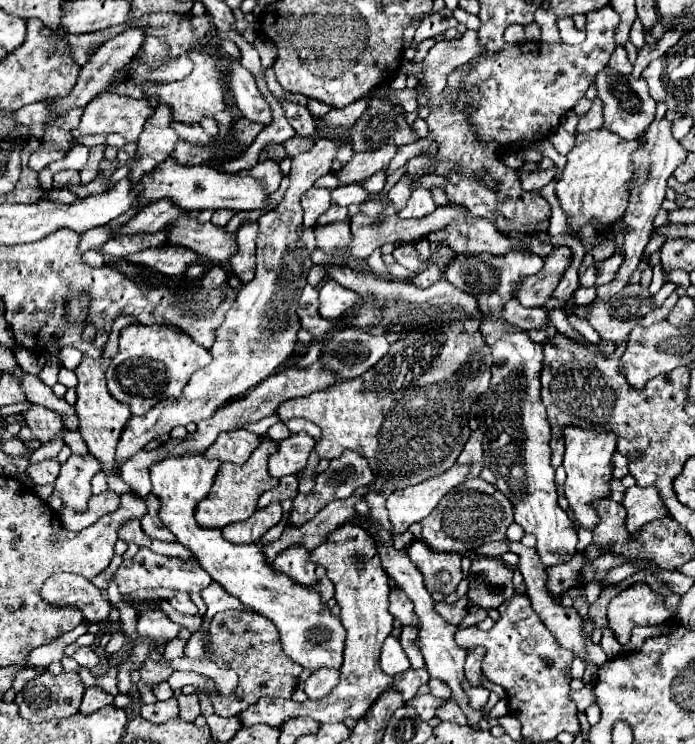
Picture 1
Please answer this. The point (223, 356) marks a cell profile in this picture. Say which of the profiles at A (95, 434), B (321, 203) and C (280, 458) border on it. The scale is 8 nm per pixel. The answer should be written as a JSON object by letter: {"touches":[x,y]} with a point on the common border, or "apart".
{"A":{"touches":[117,443]},"B":{"touches":[303,211]},"C":"apart"}

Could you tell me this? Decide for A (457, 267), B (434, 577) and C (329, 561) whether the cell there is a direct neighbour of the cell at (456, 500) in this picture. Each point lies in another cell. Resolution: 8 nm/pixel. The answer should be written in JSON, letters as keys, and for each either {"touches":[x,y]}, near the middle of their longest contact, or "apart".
{"A":{"touches":[508,501]},"B":{"touches":[439,551]},"C":"apart"}

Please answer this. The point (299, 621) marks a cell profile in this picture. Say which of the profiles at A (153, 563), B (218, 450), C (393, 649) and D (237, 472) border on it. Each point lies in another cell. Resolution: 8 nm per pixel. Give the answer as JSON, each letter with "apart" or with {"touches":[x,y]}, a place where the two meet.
{"A":{"touches":[203,569]},"B":{"touches":[211,458]},"C":"apart","D":{"touches":[202,499]}}

